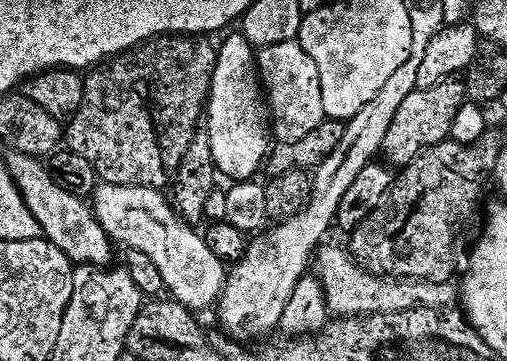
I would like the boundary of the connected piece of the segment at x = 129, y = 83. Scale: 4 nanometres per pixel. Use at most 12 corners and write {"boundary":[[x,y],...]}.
{"boundary":[[159,35],[90,70],[65,129],[108,185],[166,190],[215,69]]}

